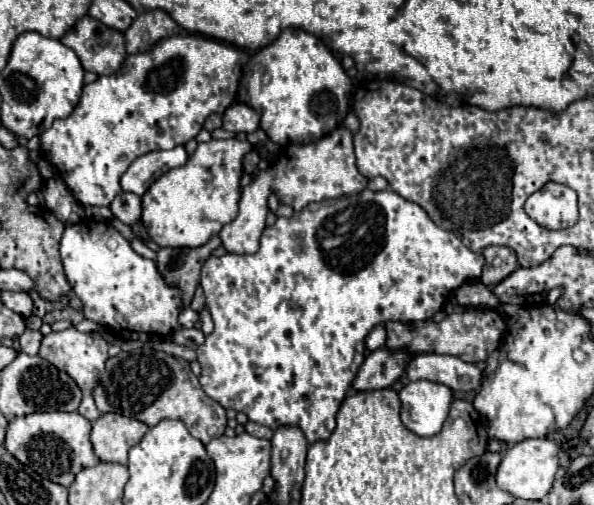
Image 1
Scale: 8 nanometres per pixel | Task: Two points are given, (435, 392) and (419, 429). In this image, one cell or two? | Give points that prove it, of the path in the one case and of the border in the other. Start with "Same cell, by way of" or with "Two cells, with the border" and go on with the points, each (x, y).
Same cell, by way of (435, 415)

